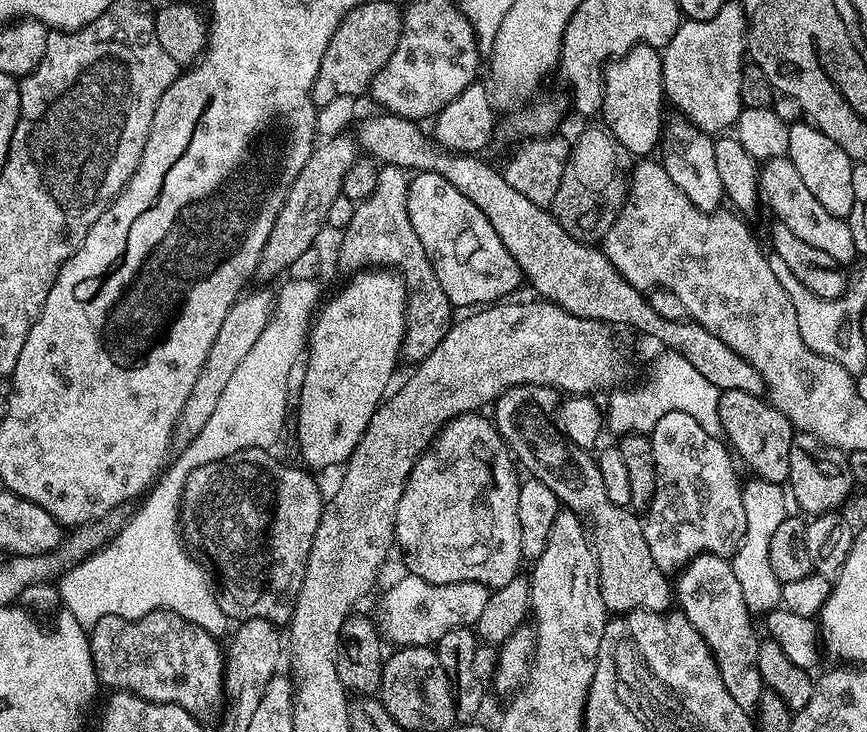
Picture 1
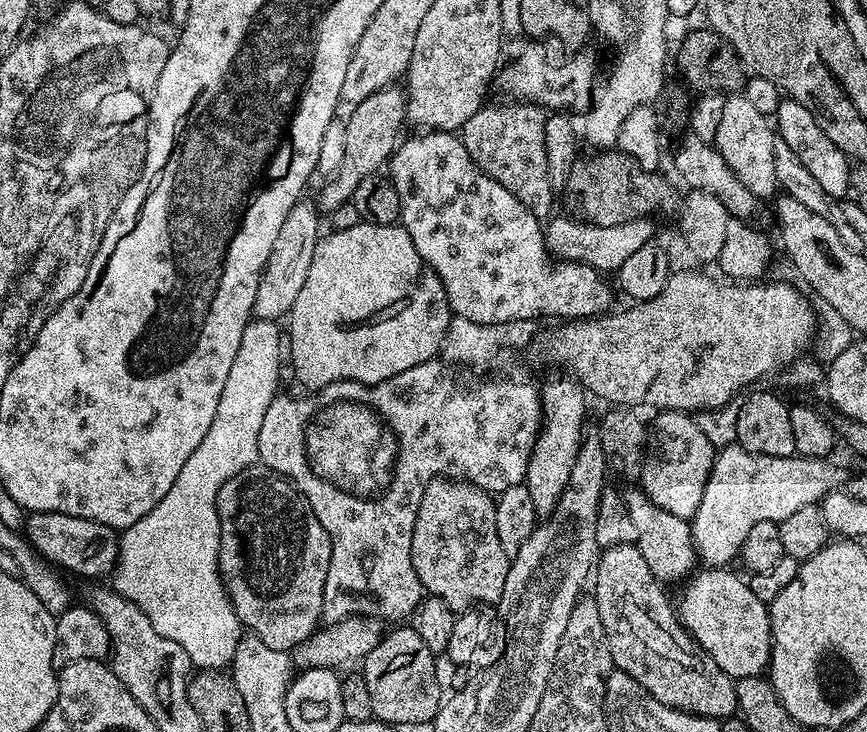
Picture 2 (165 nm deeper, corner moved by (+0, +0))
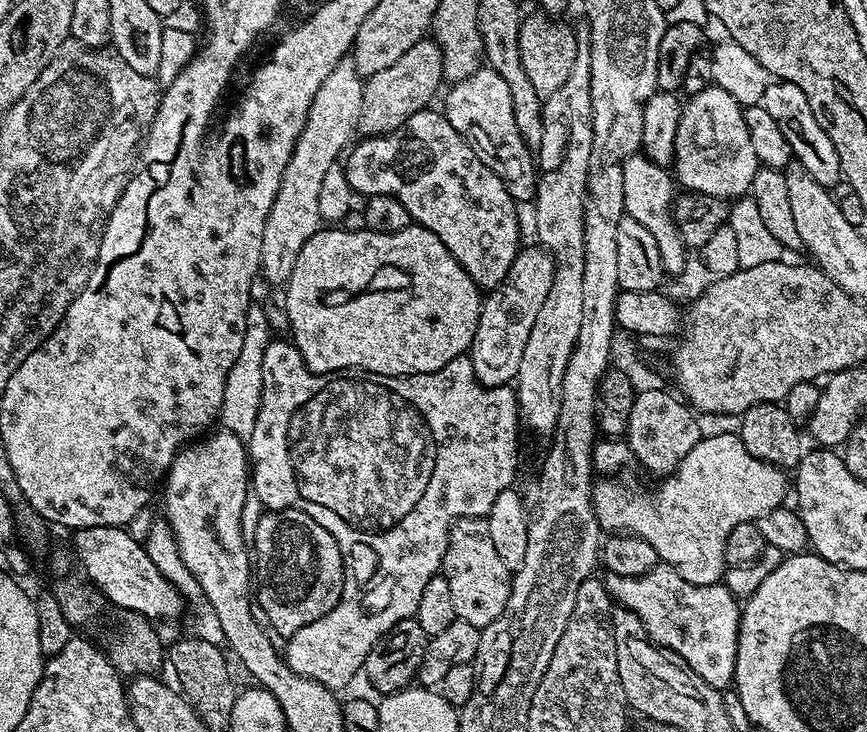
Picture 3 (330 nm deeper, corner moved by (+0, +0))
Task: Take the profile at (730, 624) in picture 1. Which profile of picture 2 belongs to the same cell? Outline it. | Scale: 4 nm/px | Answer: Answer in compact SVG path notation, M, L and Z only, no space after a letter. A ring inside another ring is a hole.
M635 487L629 492L625 491L623 497L630 510L630 518L634 522L635 546L642 554L642 558L646 558L646 566L650 566L656 579L661 582L680 579L683 581L685 578L691 577L698 568L698 553L696 544L692 541L691 523L654 506L643 487Z

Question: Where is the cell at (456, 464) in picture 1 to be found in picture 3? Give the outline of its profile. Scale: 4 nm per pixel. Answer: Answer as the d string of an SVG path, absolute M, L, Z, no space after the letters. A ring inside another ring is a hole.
M463 516L456 521L448 532L448 549L444 555L442 575L450 582L450 594L454 597L454 610L458 620L470 622L470 626L483 630L504 613L506 602L510 598L513 573L509 572L506 562L498 558L494 550L494 541L490 539L490 526L487 519L479 516Z

